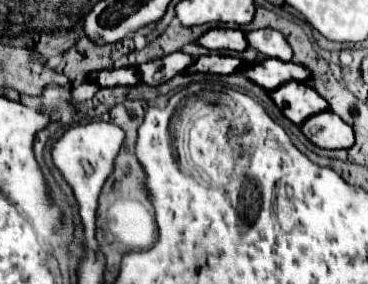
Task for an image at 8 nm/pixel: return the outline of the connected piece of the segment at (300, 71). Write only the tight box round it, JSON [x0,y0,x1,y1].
[244,58,310,90]

